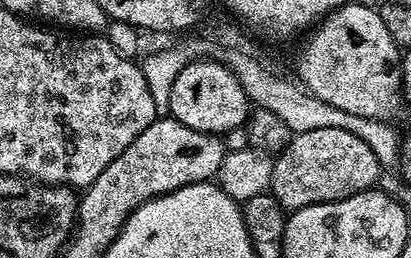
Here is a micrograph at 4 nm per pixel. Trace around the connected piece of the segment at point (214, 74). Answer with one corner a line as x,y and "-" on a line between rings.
194,58
176,74
176,82
172,82
169,115
184,126
192,126
192,130
227,134
233,128
241,129
245,125
248,101
240,82
236,82
236,74
217,58

